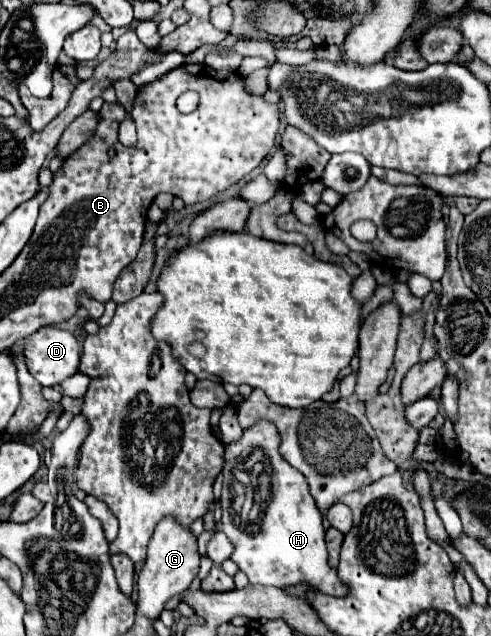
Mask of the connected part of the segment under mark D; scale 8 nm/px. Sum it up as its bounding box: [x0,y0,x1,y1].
[24,326,80,386]

